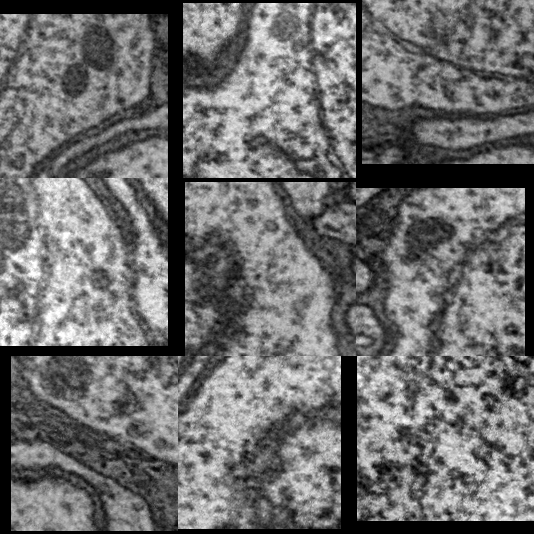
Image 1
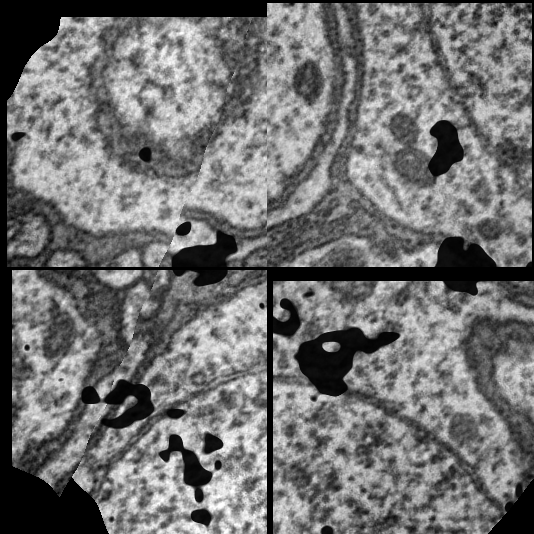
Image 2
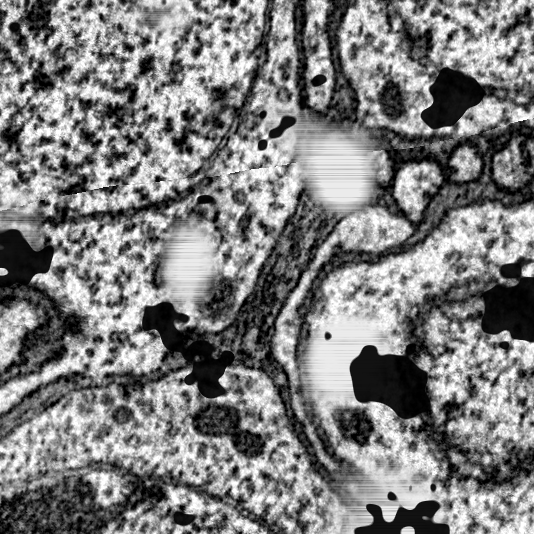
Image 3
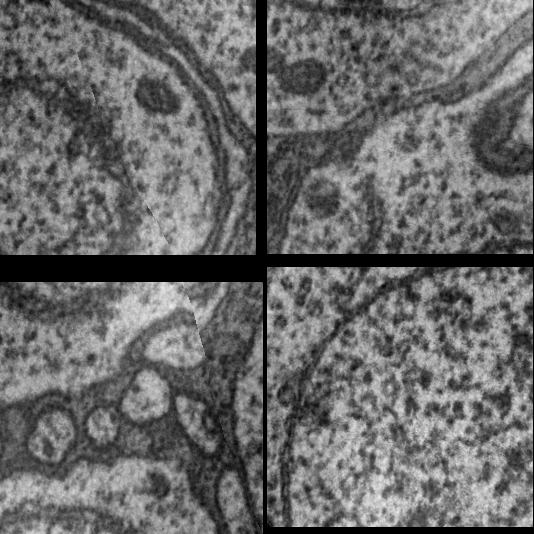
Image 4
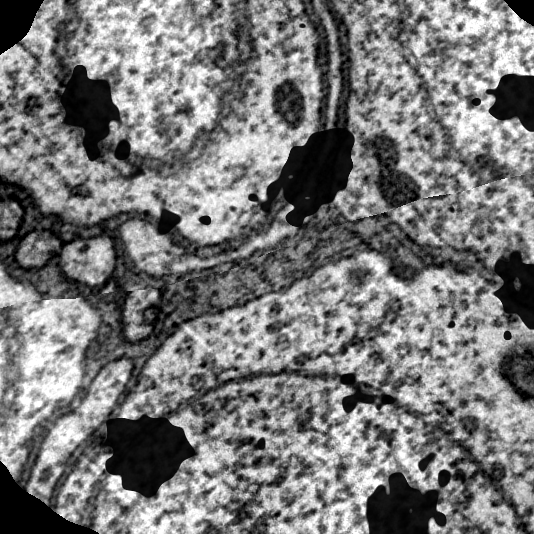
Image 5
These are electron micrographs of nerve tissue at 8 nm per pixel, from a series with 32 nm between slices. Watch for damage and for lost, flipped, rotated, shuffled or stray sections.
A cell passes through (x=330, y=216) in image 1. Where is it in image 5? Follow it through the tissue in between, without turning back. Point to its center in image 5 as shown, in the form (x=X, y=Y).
(x=89, y=261)

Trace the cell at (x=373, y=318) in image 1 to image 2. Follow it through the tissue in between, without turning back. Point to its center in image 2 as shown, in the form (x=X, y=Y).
(x=29, y=241)

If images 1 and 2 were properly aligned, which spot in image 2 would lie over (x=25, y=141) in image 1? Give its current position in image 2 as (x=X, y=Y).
(x=385, y=49)

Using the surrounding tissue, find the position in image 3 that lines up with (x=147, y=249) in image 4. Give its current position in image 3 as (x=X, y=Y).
(x=390, y=299)

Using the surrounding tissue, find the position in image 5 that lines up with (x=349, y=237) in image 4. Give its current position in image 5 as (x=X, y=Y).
(x=349, y=322)

